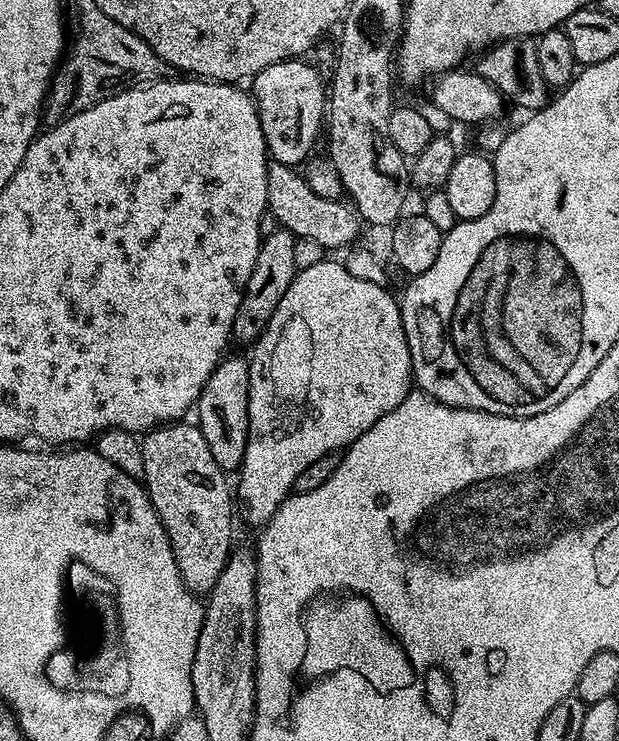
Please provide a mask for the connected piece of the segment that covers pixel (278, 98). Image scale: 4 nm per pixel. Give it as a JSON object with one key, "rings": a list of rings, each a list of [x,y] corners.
{"rings":[[[297,58],[271,64],[250,80],[250,95],[260,111],[268,154],[277,164],[303,165],[313,155],[312,147],[326,124],[326,80],[306,61]]]}

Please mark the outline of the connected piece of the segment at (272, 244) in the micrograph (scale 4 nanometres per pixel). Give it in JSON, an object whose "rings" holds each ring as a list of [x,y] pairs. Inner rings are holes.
{"rings":[[[281,227],[261,239],[258,262],[254,262],[254,270],[250,270],[250,282],[246,282],[246,290],[238,306],[238,314],[234,314],[233,341],[241,340],[242,343],[251,345],[264,333],[270,318],[274,318],[274,310],[278,310],[278,302],[286,294],[286,290],[290,290],[290,282],[294,282],[298,271],[294,262],[294,246],[297,239],[293,232]]]}

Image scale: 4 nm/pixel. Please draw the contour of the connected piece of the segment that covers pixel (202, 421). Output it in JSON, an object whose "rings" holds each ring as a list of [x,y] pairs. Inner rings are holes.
{"rings":[[[225,355],[217,368],[210,374],[200,399],[194,405],[194,416],[198,421],[202,437],[210,448],[218,466],[225,470],[239,469],[246,454],[248,441],[248,399],[250,398],[249,361],[240,356]]]}

